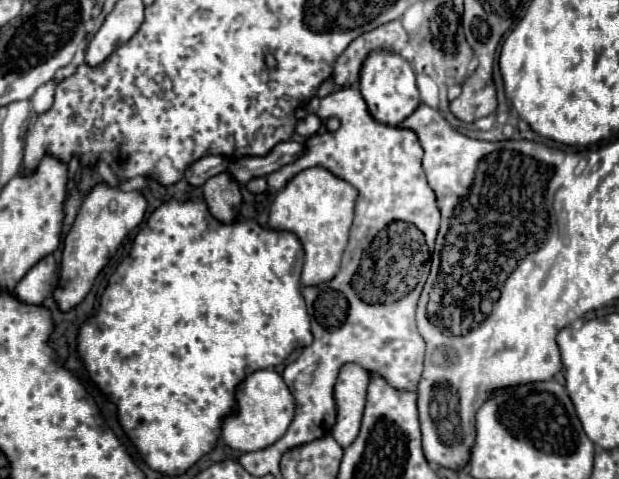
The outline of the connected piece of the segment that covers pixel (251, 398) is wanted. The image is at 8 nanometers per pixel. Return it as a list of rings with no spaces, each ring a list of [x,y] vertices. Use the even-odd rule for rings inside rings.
[[[267,368],[267,370],[257,370],[249,374],[237,386],[235,410],[237,414],[229,414],[221,420],[221,438],[233,450],[255,452],[271,446],[275,440],[279,440],[285,434],[295,414],[295,400],[289,388],[285,386],[283,378],[275,370]]]

